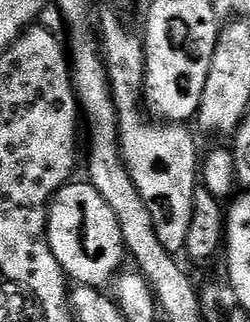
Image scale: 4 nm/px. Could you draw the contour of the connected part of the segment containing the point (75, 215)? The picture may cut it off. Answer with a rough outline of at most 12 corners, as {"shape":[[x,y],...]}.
{"shape":[[88,181],[49,204],[51,253],[74,284],[104,288],[126,262],[111,205]]}

